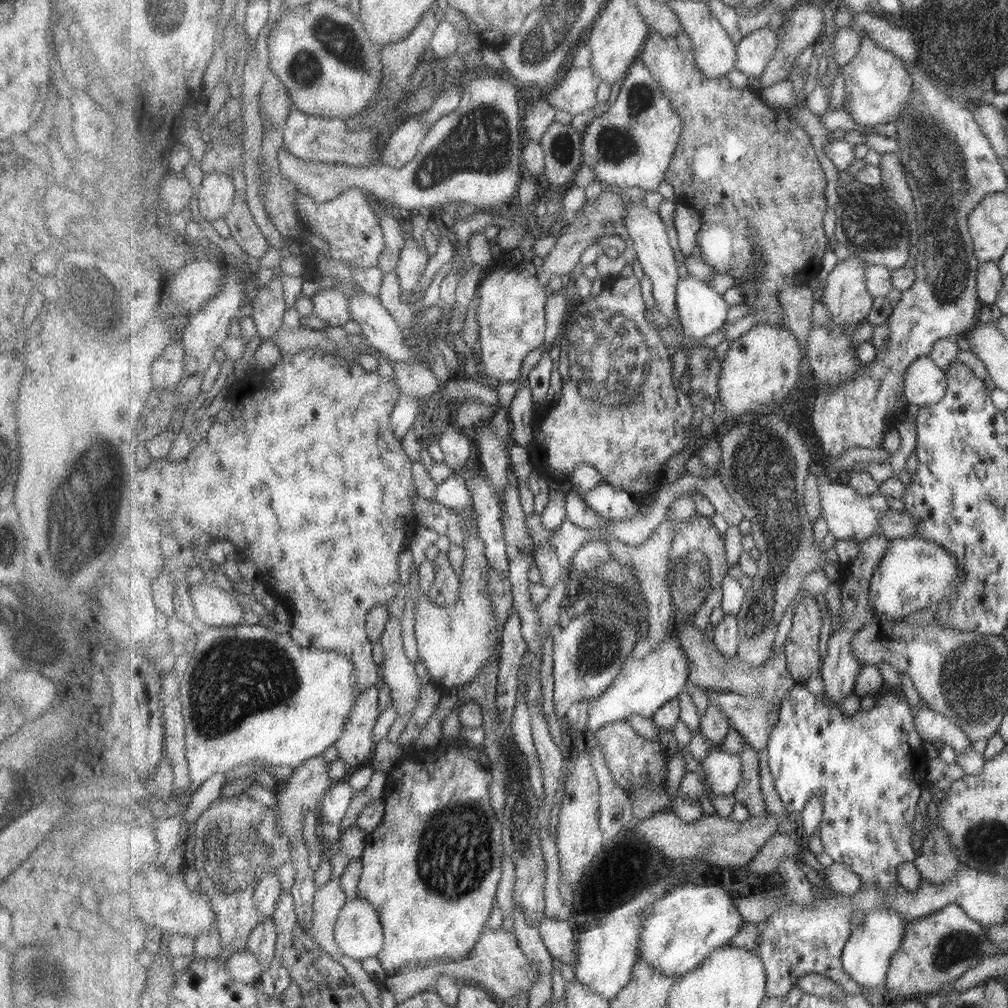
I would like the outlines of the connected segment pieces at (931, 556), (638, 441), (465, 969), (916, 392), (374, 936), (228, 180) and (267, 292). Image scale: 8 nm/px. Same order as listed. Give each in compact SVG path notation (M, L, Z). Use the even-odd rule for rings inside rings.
M919 537L893 539L883 562L871 578L871 601L877 615L904 618L916 610L949 601L963 576L965 573L959 569L957 559L943 546Z
M633 276L632 278L614 278L611 283L605 286L605 290L599 296L590 296L581 300L575 306L575 310L570 310L565 320L565 332L558 340L559 356L558 370L563 372L563 384L560 398L549 404L546 413L542 419L534 422L534 440L529 446L531 451L532 462L535 464L536 472L543 475L551 475L553 478L561 476L565 472L569 476L581 464L595 465L603 474L605 483L617 488L625 490L631 495L638 497L649 497L654 494L661 486L664 480L662 472L663 465L671 460L671 456L683 452L689 444L691 444L691 436L693 436L693 416L695 416L695 404L691 401L691 397L687 395L687 391L680 386L675 387L675 356L671 348L667 348L667 340L663 340L663 332L659 332L654 322L647 320L647 304L643 300L641 294L641 284L639 280Z
M486 926L482 932L479 943L474 946L474 951L463 961L443 963L443 976L451 976L455 979L467 980L491 993L498 1000L506 1001L510 1004L517 1000L517 993L524 992L528 997L528 992L532 988L534 979L538 976L538 971L531 965L527 956L521 951L515 933L508 929L494 929Z
M921 356L906 370L903 393L909 403L919 407L935 404L947 394L947 371L933 358Z
M359 897L345 903L334 932L341 951L359 962L377 958L385 943L380 914L370 902Z
M223 173L208 174L197 196L200 214L206 220L209 222L224 220L226 214L233 208L231 200L235 200L233 178Z
M277 278L259 287L252 304L252 320L257 328L256 334L262 340L273 338L283 326L283 316L287 310L285 288L281 280Z

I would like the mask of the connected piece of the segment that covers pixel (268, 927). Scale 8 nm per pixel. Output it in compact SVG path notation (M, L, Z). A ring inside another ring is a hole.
M273 916L260 920L260 923L251 931L247 940L246 949L253 952L269 970L276 963L276 943L279 939L277 923Z

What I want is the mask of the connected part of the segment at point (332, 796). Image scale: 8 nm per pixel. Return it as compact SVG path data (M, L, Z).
M339 780L333 785L327 794L323 795L322 802L319 803L318 820L319 823L327 823L333 825L341 824L341 820L345 818L351 800L355 796L356 790L349 782Z

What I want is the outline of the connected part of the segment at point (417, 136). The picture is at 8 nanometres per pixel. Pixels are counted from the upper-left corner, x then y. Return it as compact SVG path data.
M421 113L406 118L385 144L380 152L378 162L393 167L403 167L414 161L420 146L430 134L432 126L425 128L421 122Z

